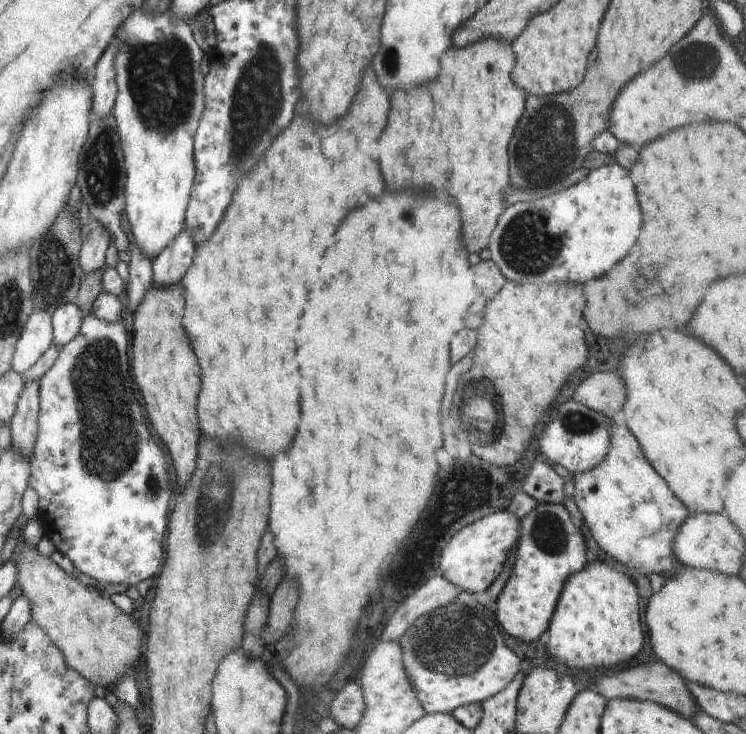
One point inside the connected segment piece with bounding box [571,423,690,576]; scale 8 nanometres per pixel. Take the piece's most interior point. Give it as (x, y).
(632, 514)

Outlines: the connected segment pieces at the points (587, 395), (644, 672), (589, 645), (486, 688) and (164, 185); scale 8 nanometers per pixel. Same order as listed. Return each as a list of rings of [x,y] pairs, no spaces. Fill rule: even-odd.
[[[594,372],[578,384],[573,399],[612,420],[612,415],[626,404],[624,382],[616,374]]]
[[[662,662],[638,664],[634,668],[626,668],[626,670],[620,670],[616,674],[600,673],[600,676],[596,675],[596,685],[600,690],[599,693],[607,701],[615,698],[649,701],[667,707],[682,717],[688,718],[692,718],[698,709],[690,690],[686,688],[685,680]]]
[[[604,562],[587,563],[586,568],[566,581],[564,590],[558,599],[555,611],[549,622],[548,643],[546,649],[554,661],[574,670],[592,668],[610,668],[610,666],[627,662],[636,656],[644,646],[644,632],[640,623],[640,598],[636,584],[626,576]]]
[[[460,594],[460,598],[464,602],[456,600],[432,614],[421,614],[398,640],[408,680],[426,713],[450,714],[460,706],[485,702],[504,690],[521,670],[520,659],[504,643],[494,613],[485,608],[476,609],[468,602],[468,594]]]
[[[136,8],[116,30],[111,44],[118,48],[118,54],[114,56],[117,97],[113,114],[127,176],[124,211],[135,238],[132,245],[140,248],[144,258],[153,261],[185,227],[186,209],[196,174],[194,135],[205,106],[203,84],[206,76],[200,71],[205,55],[192,37],[190,24],[178,20],[170,9],[163,14],[153,14]]]

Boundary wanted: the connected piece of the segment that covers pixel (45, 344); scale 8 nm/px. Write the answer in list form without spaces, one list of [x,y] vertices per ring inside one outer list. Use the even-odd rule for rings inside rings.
[[[33,311],[16,342],[11,369],[23,374],[54,343],[51,314]]]

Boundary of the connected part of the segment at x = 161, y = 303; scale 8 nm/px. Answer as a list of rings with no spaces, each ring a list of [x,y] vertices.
[[[151,284],[133,314],[130,333],[134,383],[139,397],[146,402],[154,430],[169,450],[180,490],[186,488],[192,470],[196,470],[196,446],[200,434],[196,412],[196,396],[200,392],[200,366],[184,332],[184,292],[183,285],[160,288]]]

